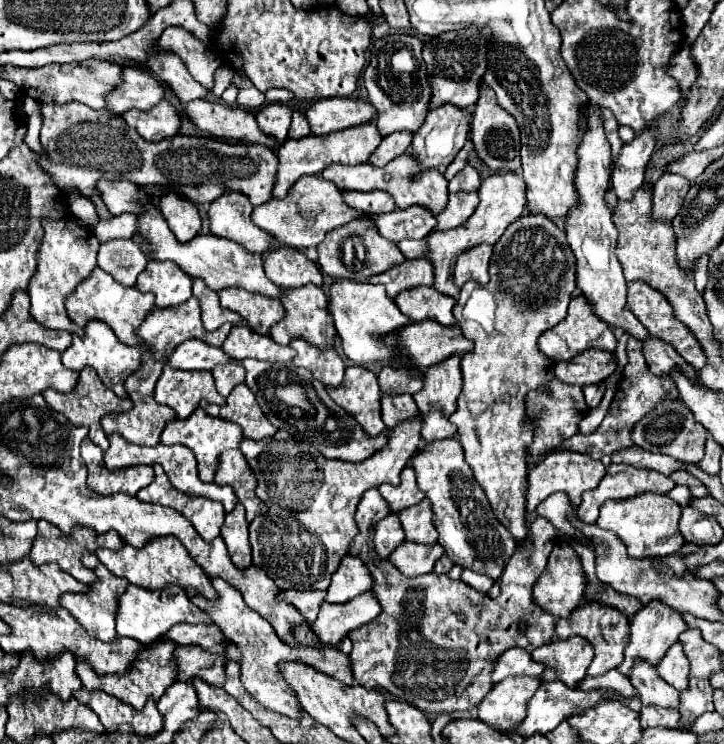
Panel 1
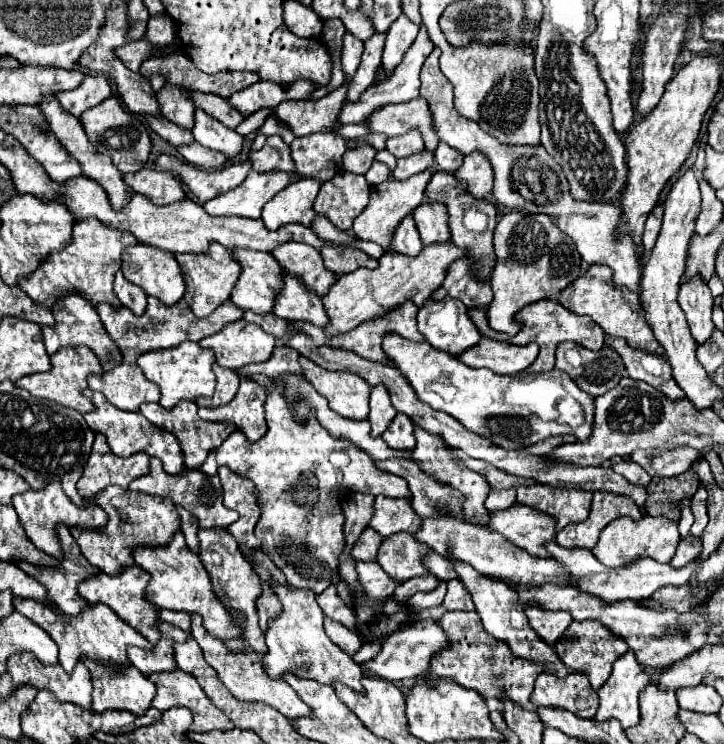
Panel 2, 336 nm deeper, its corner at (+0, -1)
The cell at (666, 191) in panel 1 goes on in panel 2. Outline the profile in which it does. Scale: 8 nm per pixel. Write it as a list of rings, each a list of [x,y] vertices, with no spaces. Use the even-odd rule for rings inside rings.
[[[658,205],[652,209],[652,213],[648,215],[646,219],[646,225],[644,225],[644,235],[642,235],[642,245],[646,249],[646,255],[652,251],[656,239],[658,239],[658,233],[660,233],[660,223],[662,223],[662,215],[664,215],[664,207]]]

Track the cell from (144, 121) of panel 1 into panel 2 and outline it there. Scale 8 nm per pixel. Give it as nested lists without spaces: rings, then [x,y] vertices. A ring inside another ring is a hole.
[[[116,97],[104,99],[100,105],[92,107],[90,111],[84,111],[80,115],[80,123],[82,123],[90,143],[98,149],[98,153],[110,155],[114,165],[122,173],[132,173],[132,171],[138,171],[146,165],[150,149],[152,149],[148,129],[142,121],[138,121],[138,119],[132,121],[132,113],[126,113]]]

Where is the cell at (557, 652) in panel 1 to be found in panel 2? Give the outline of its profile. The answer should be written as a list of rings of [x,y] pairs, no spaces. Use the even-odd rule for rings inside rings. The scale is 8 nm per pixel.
[[[542,673],[536,679],[530,701],[536,709],[566,709],[582,719],[594,719],[594,713],[598,709],[598,695],[582,673],[570,673],[566,679],[558,679],[552,673]]]

